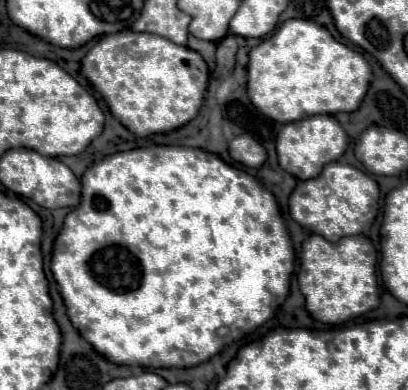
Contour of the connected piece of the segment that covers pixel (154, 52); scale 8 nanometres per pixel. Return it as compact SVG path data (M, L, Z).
M121 31L101 37L81 61L81 71L107 101L111 115L139 137L189 123L203 103L209 71L203 57L153 33Z

